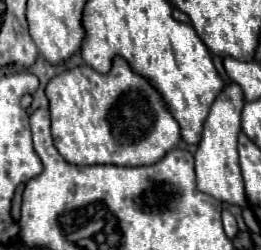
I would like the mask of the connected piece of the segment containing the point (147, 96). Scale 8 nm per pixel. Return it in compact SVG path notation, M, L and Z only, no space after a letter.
M121 56L113 58L107 74L81 64L53 76L45 96L49 100L55 148L71 164L155 164L181 140L181 128L153 82L137 74Z

